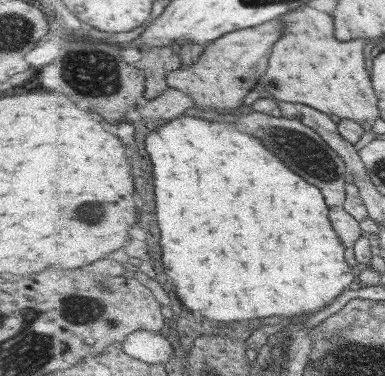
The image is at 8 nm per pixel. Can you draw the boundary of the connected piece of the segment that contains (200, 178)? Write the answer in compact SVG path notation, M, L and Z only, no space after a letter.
M181 115L168 122L151 127L147 135L147 152L151 154L153 165L154 184L157 184L157 222L161 232L160 244L162 248L162 260L165 274L171 276L177 284L178 299L185 307L196 313L203 312L209 318L221 320L221 322L241 322L241 320L260 320L271 316L301 316L301 314L313 313L319 308L326 308L331 304L349 284L356 280L354 267L345 260L346 246L337 234L330 218L330 210L325 202L325 196L319 187L303 180L299 174L295 174L285 161L275 156L260 138L252 134L245 134L235 123L213 122L198 117Z

